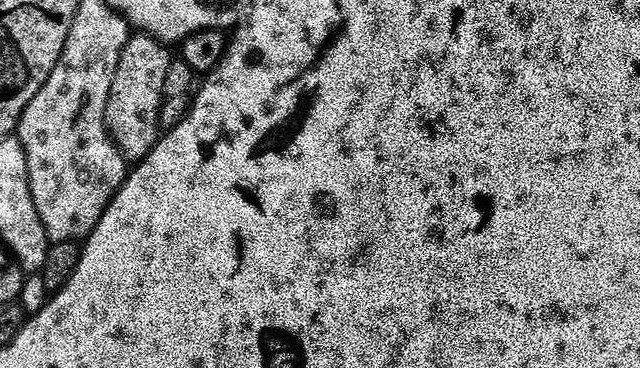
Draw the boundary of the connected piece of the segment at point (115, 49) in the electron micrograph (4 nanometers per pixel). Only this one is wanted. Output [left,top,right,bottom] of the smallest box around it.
[17,19,133,243]

